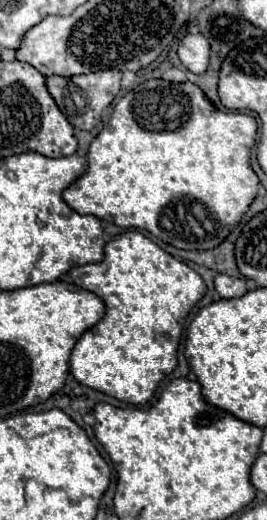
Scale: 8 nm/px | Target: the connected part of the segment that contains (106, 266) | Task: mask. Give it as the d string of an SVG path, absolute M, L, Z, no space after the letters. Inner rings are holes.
M127 231L117 235L113 241L105 245L105 259L99 263L89 263L81 267L73 267L69 271L69 279L105 301L105 317L89 329L85 335L77 340L71 353L71 373L75 379L91 387L95 391L107 393L119 401L131 405L145 405L153 397L157 385L177 367L177 349L179 349L179 335L183 331L183 323L193 309L193 305L205 295L207 285L205 281L183 261L175 259L159 245L155 245L149 237L139 231ZM163 333L165 339L157 341L155 335Z

